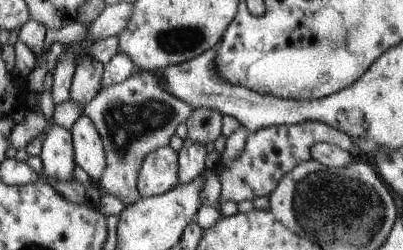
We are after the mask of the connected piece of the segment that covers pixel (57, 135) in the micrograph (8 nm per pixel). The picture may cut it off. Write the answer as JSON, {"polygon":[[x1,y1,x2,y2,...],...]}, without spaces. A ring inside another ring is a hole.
{"polygon":[[51,124,44,134,45,139,40,140,39,155,43,174,59,181,74,179,72,171,75,163,70,130,63,129,57,124]]}

